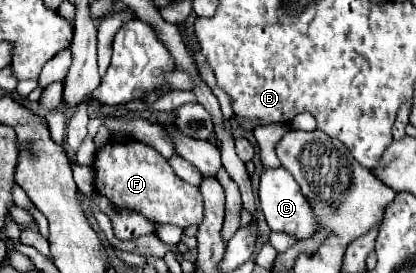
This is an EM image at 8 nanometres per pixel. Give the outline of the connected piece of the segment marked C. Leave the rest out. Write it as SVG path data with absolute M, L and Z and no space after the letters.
M279 167L279 169L265 169L261 175L261 187L259 187L259 199L261 199L261 209L265 213L267 225L273 231L283 231L295 239L307 239L315 233L317 229L317 217L307 201L307 197L301 193L297 181L293 179L293 175Z

